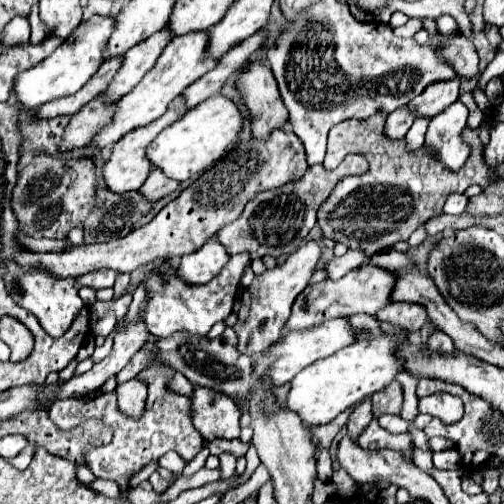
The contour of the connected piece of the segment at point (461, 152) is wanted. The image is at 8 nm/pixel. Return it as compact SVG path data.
M457 99L445 111L431 119L425 143L451 169L459 169L469 157L469 145L461 141L461 129L467 123L467 107Z

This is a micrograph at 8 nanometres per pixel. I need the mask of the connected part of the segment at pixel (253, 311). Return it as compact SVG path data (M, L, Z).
M317 241L301 243L295 253L291 253L279 267L267 269L265 273L257 275L253 283L243 291L241 295L241 309L239 309L239 321L233 327L239 337L239 349L247 355L257 355L271 347L279 335L281 327L291 315L293 299L307 287L309 279L315 273L315 267L321 257L321 245Z

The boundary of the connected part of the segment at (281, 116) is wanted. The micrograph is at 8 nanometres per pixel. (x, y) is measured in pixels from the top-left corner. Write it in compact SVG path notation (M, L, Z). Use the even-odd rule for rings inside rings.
M251 63L239 77L239 89L249 117L253 119L253 137L265 141L269 135L289 123L289 111L283 105L277 81L269 65Z

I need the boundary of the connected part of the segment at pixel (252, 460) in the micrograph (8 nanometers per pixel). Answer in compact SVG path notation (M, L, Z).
M250 445L245 458L247 460L247 469L245 469L245 477L243 477L239 483L243 483L245 479L249 479L249 475L251 475L251 473L257 469L257 465L261 463L257 451L253 445Z

